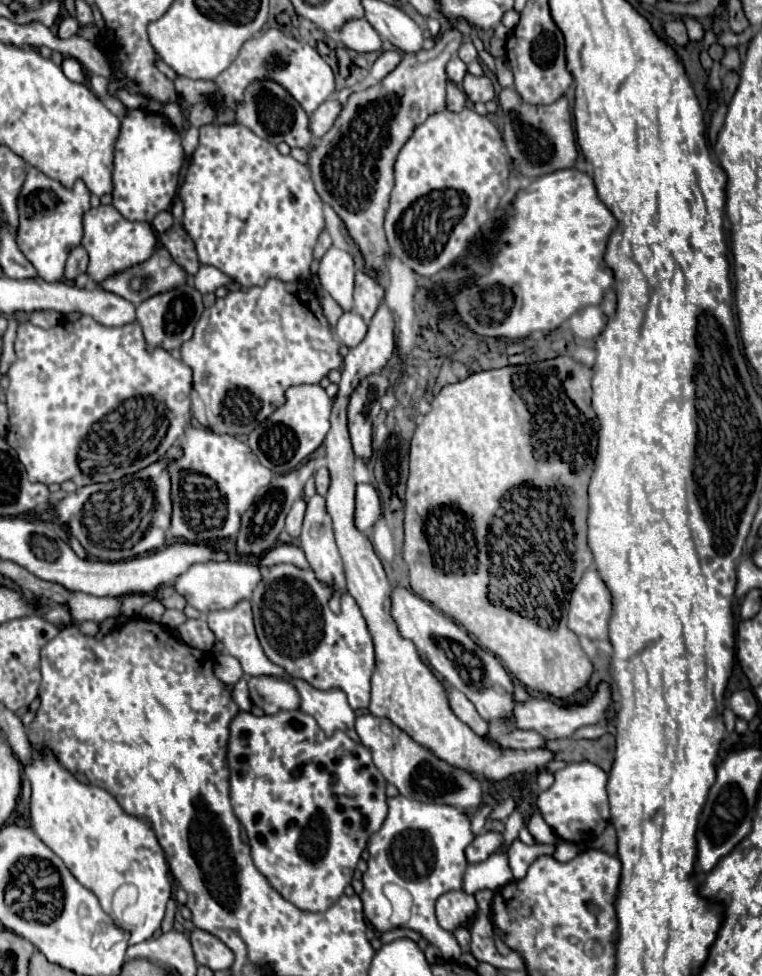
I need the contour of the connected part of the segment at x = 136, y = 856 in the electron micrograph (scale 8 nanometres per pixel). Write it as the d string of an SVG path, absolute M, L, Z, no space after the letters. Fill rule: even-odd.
M33 751L33 763L25 765L23 769L25 777L31 783L33 795L31 795L31 827L37 833L37 837L67 865L67 869L75 875L75 879L85 885L89 891L93 891L107 915L113 915L111 911L111 897L123 883L133 883L139 887L139 899L141 901L157 901L161 903L161 921L165 915L165 905L171 897L171 881L169 881L169 869L165 863L165 853L155 837L155 831L151 823L145 817L135 817L123 811L123 807L113 799L111 793L107 793L101 787L87 787L79 783L67 769L59 765L59 761L53 755L39 757L37 751Z

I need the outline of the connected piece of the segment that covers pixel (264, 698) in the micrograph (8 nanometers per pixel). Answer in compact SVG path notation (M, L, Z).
M273 675L249 677L247 683L251 701L267 715L299 709L301 699L297 699L297 689L293 687L293 683L285 683L285 679L273 679Z

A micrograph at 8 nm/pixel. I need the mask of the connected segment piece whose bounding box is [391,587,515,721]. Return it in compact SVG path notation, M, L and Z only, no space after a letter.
M393 587L391 593L391 613L403 637L411 639L421 655L421 659L451 687L457 687L479 711L485 721L503 721L509 719L515 705L515 685L501 665L501 661L479 647L467 631L463 631L453 619L443 615L431 603L415 597L411 591Z

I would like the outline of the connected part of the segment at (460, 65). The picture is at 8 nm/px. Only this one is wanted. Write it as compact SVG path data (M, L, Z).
M455 55L449 63L447 63L447 69L445 69L445 75L447 75L447 79L449 81L453 81L453 83L457 83L457 85L461 85L461 81L463 81L463 77L465 77L465 73L467 73L467 67L465 67L465 63Z

